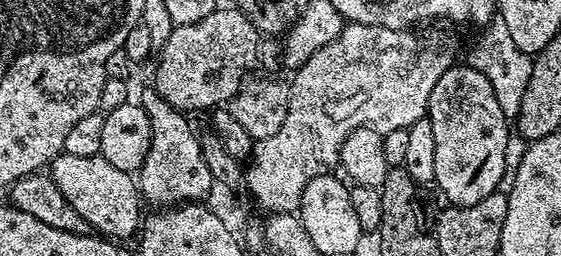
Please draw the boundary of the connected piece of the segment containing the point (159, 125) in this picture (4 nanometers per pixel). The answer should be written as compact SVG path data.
M147 86L137 102L149 114L151 137L145 162L137 173L137 187L140 197L159 210L166 210L180 204L199 202L203 195L213 187L213 181L203 157L203 145L195 138L195 132L187 122L188 117L179 108L169 106L165 98L154 87Z

